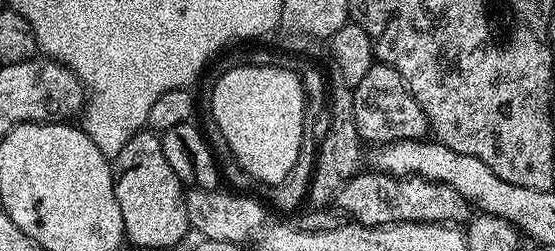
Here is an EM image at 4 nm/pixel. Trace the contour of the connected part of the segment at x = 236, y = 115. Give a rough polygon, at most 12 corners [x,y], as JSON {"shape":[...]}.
{"shape":[[229,68],[209,115],[241,168],[285,181],[309,95],[289,68]]}

